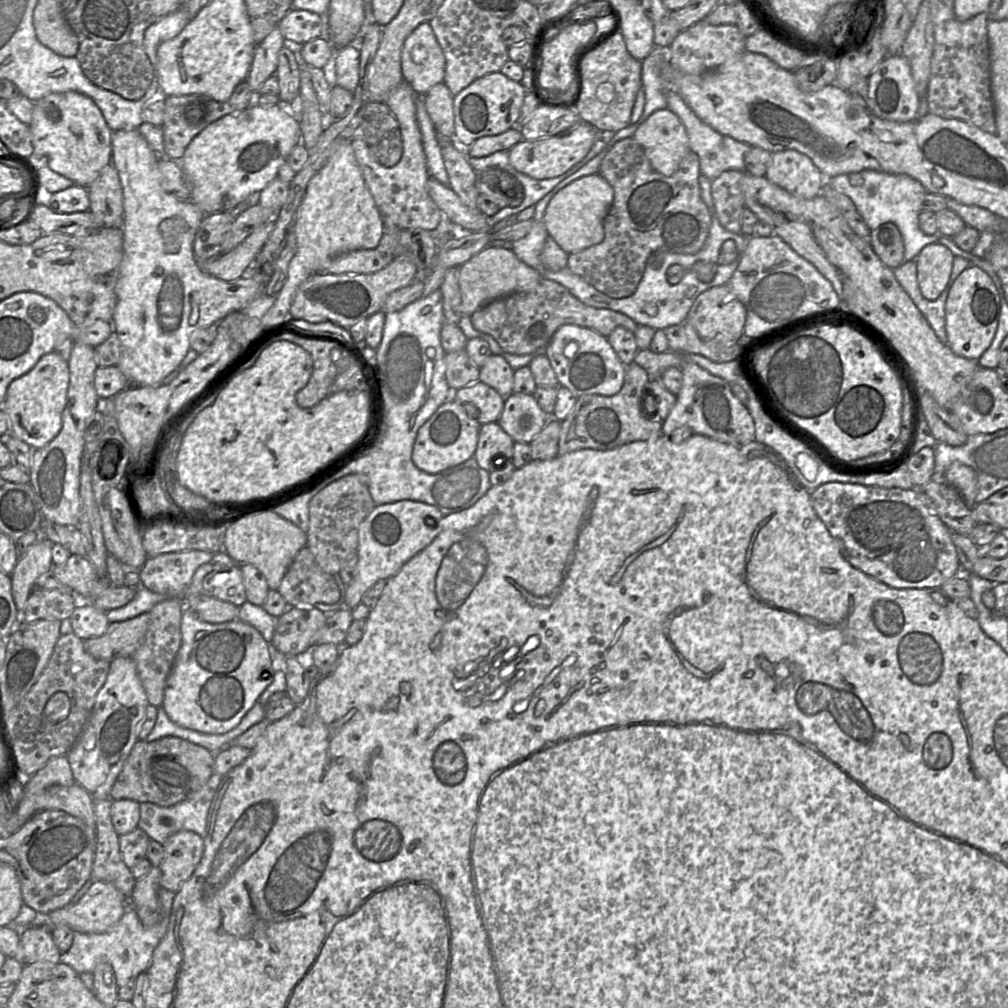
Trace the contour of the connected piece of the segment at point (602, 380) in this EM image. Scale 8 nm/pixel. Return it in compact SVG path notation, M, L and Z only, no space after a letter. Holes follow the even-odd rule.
M564 324L553 334L544 348L544 353L556 374L559 386L568 388L576 397L586 394L611 396L618 393L623 386L626 366L617 356L607 337L593 329ZM571 341L578 344L578 349L573 357L566 357L564 350Z

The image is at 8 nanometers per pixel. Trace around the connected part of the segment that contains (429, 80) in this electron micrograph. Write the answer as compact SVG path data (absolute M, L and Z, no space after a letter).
M429 22L420 24L405 40L401 71L418 96L424 96L445 76L445 57Z

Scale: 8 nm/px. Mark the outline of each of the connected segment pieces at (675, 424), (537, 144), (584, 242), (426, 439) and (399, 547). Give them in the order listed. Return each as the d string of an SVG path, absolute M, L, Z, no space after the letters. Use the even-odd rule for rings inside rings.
M692 362L684 363L679 369L683 374L682 385L674 406L662 422L663 435L669 437L676 429L687 426L696 434L734 446L755 440L754 420L747 407L733 395L730 383Z
M579 121L568 130L551 137L534 141L522 139L509 151L509 162L513 168L537 180L558 177L583 160L590 151L597 130L590 124Z
M599 174L580 177L559 190L549 201L543 222L548 234L569 255L604 239L604 219L613 203L614 190Z
M450 398L419 428L412 450L413 463L426 473L438 474L467 461L474 457L480 428L481 424L467 415L463 405Z
M400 500L383 505L375 505L373 510L362 521L358 531L358 564L357 574L352 582L347 586L345 596L345 607L353 609L364 601L364 594L378 580L388 580L394 576L411 558L427 547L441 532L441 522L443 515L438 508L413 500ZM426 518L435 519L434 526L426 524Z

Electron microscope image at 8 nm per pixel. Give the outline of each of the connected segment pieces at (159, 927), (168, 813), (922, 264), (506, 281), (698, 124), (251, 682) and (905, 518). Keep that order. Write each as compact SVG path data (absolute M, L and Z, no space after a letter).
M161 887L158 896L161 903L161 919L156 925L144 927L135 910L128 907L123 917L104 933L74 932L72 946L61 954L60 962L71 966L78 974L93 973L98 963L108 962L114 969L118 987L136 979L140 973L146 972L149 968L153 952L168 930L175 893Z
M213 773L207 783L187 799L170 807L162 807L154 803L140 803L140 819L138 828L145 831L151 840L164 844L170 835L187 830L194 832L203 838L207 831L209 810L215 798L223 776Z
M936 242L925 246L915 261L918 285L923 297L930 301L936 300L950 279L953 253L946 246Z
M493 246L485 247L458 269L459 312L469 316L493 300L533 288L543 278L537 270L522 262L512 249Z
M668 90L666 98L667 107L679 117L686 128L690 150L699 158L701 174L713 181L724 171L745 170L745 155L752 146L728 135L723 135L704 123L675 91Z
M184 609L183 611L181 620L181 636L181 646L166 680L164 698L161 706L164 708L169 719L179 726L206 734L226 733L240 723L242 718L256 703L260 694L272 683L274 679L275 672L272 668L272 661L269 654L269 644L264 640L258 630L239 619L220 624L210 624L202 621L197 614L190 609Z
M828 482L810 491L817 516L836 540L842 556L853 567L892 588L940 588L960 573L952 532L933 513L916 488L882 488L860 484Z

